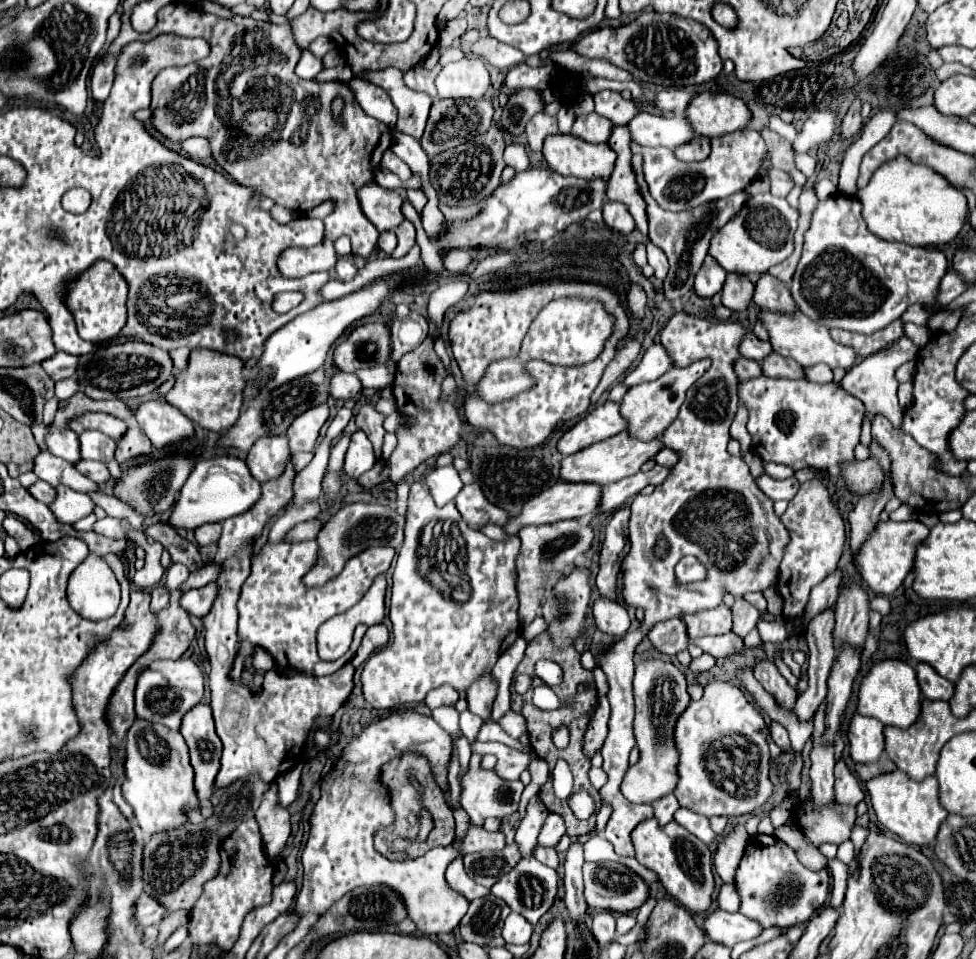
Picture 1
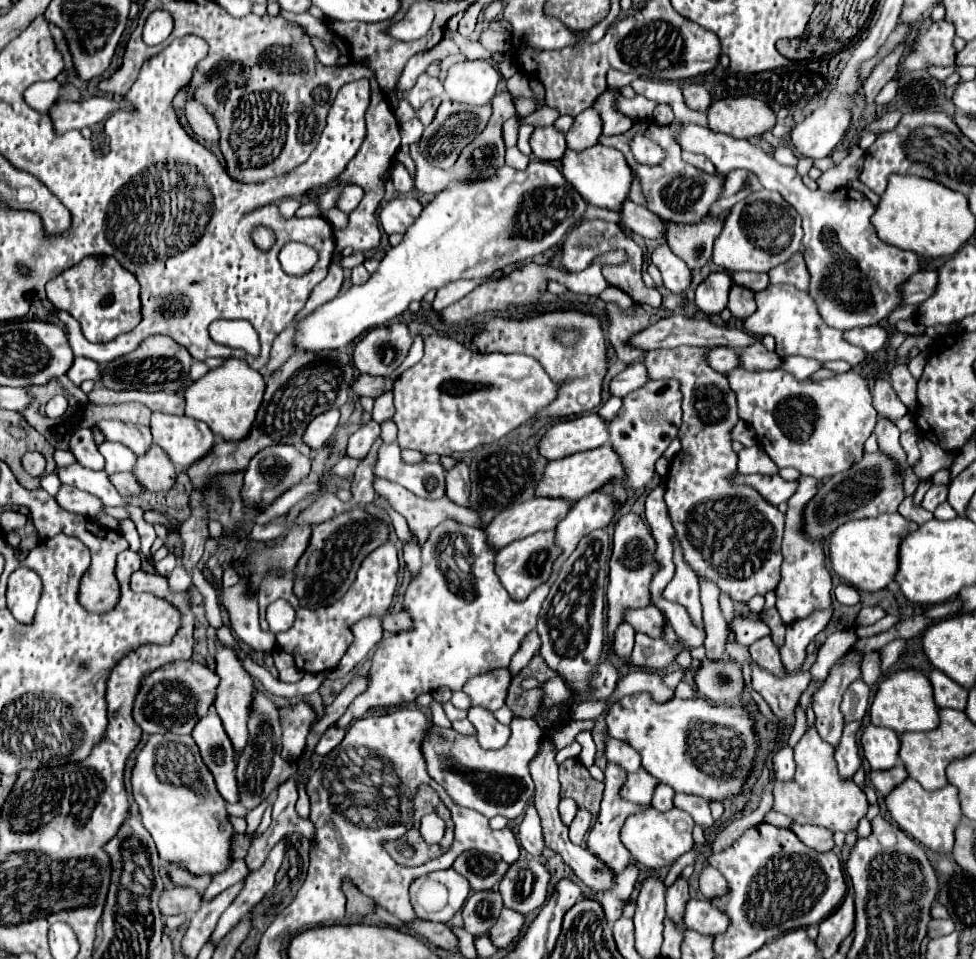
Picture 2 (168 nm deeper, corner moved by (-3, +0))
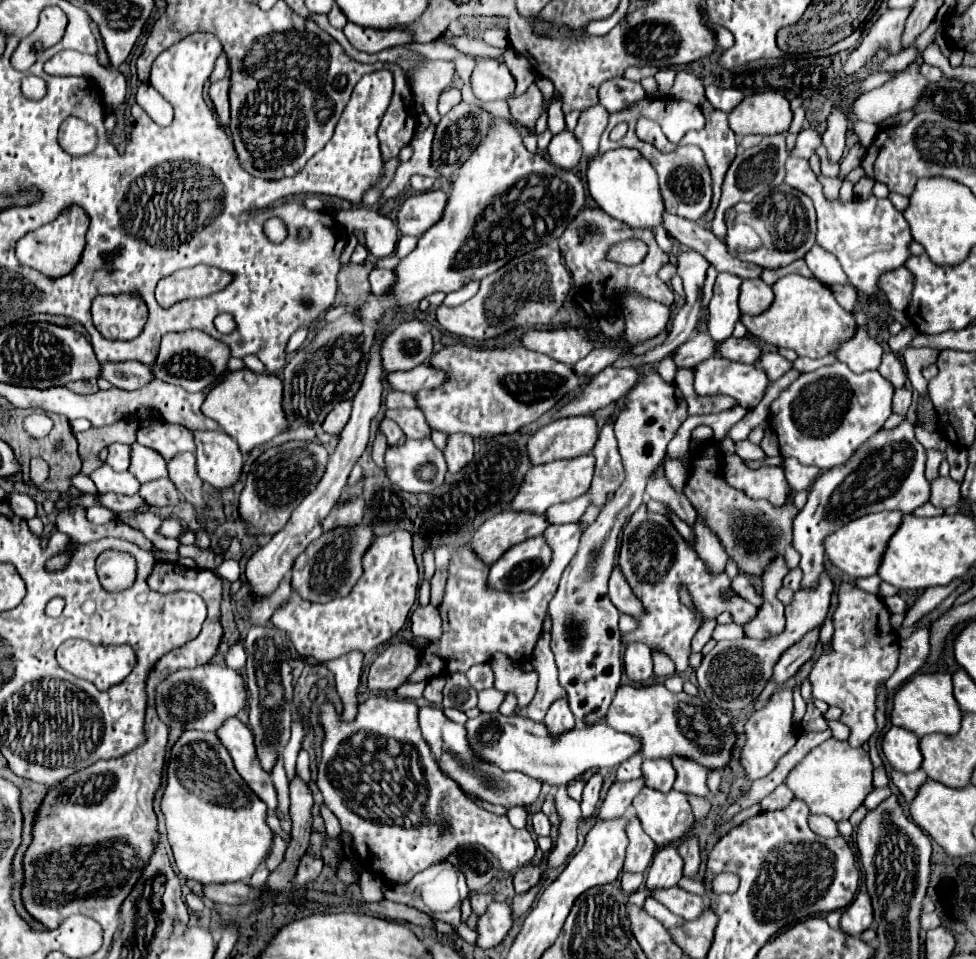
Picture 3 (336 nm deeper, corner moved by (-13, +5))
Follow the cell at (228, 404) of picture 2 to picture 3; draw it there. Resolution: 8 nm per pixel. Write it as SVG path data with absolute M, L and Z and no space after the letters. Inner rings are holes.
M250 368L228 372L224 382L216 384L208 392L202 412L216 420L220 428L238 442L242 454L248 454L254 446L270 442L276 434L286 430L282 410L282 380L276 374L258 374Z

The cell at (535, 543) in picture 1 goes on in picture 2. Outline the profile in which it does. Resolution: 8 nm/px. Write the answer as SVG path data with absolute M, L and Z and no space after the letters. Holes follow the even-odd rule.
M538 531L526 539L514 541L510 545L506 545L506 549L500 549L496 553L496 573L498 579L502 583L502 587L508 591L508 595L516 601L522 601L530 595L530 591L534 587L538 587L542 581L546 581L552 573L552 565L558 557L560 549L554 545L554 531Z

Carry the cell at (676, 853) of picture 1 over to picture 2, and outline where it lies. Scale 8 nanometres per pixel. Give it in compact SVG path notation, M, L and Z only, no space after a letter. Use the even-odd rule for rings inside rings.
M648 805L646 809L642 809L626 819L620 839L638 863L658 871L658 869L666 869L668 865L672 865L682 853L688 853L694 849L692 827L694 827L694 821L686 811L672 807L670 811L662 813L662 811L654 809L652 805Z

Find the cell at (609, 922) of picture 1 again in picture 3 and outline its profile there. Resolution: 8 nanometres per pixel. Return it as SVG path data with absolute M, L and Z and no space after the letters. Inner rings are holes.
M636 816L630 818L628 822L628 850L626 850L626 862L624 862L624 872L636 874L636 872L644 872L654 856L656 844L652 844L652 840L648 836L644 836L644 830L640 828L640 822Z

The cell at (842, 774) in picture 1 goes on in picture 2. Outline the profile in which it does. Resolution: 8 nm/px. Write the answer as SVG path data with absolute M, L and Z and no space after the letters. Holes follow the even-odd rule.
M852 721L844 725L844 735L840 743L834 749L834 759L838 763L838 769L842 777L852 777L856 769L860 767L860 757L858 757L858 743L856 743L856 733L862 727L862 721Z

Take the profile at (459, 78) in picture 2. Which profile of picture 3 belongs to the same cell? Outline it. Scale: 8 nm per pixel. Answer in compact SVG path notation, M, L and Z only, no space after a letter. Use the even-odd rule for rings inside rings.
M484 58L476 62L476 68L470 76L470 88L480 102L490 102L512 96L516 84L504 62Z

